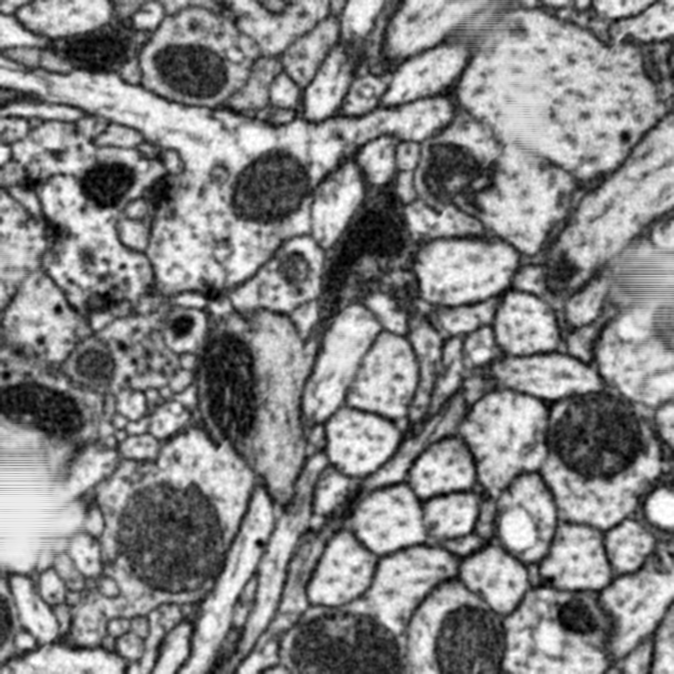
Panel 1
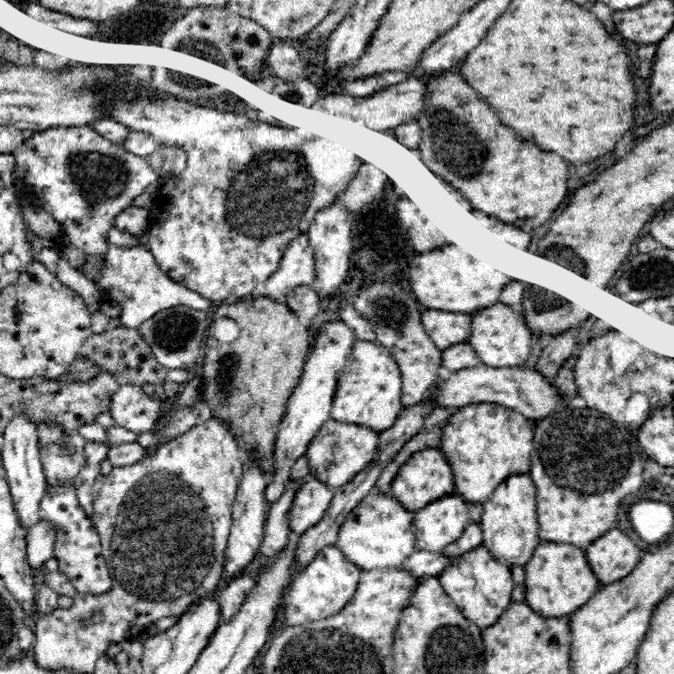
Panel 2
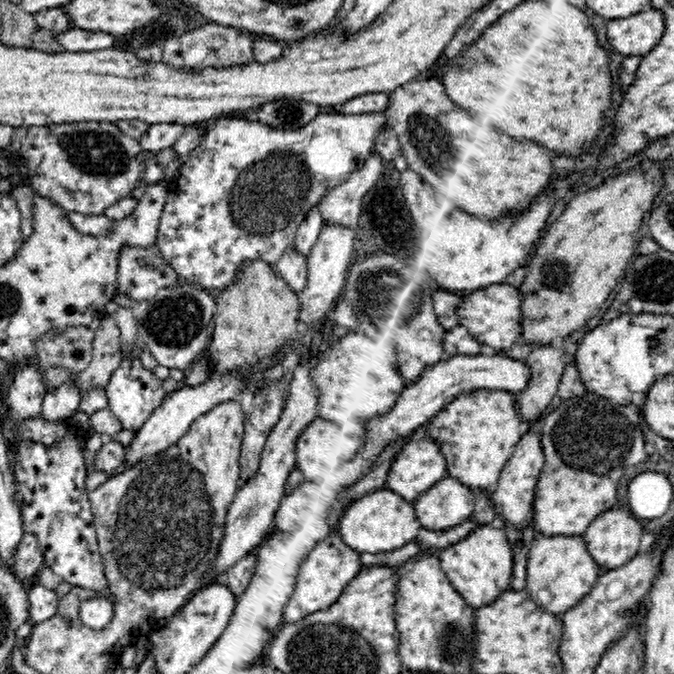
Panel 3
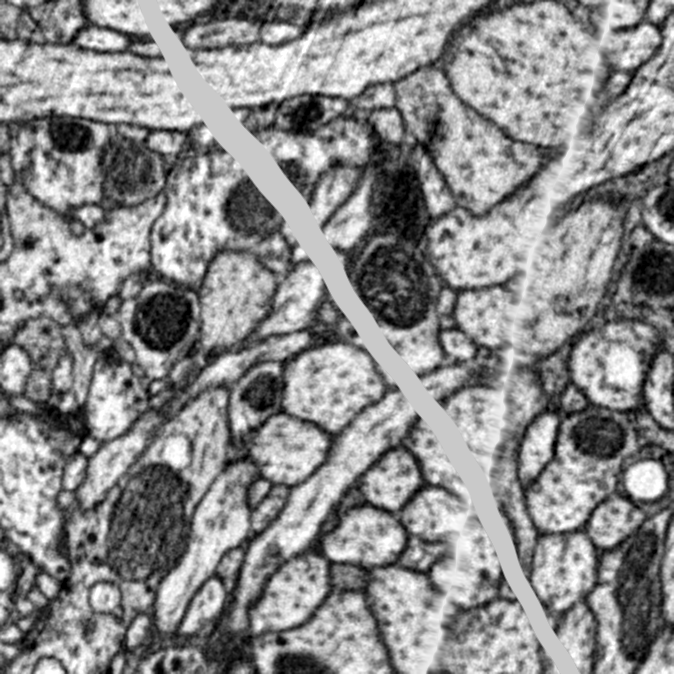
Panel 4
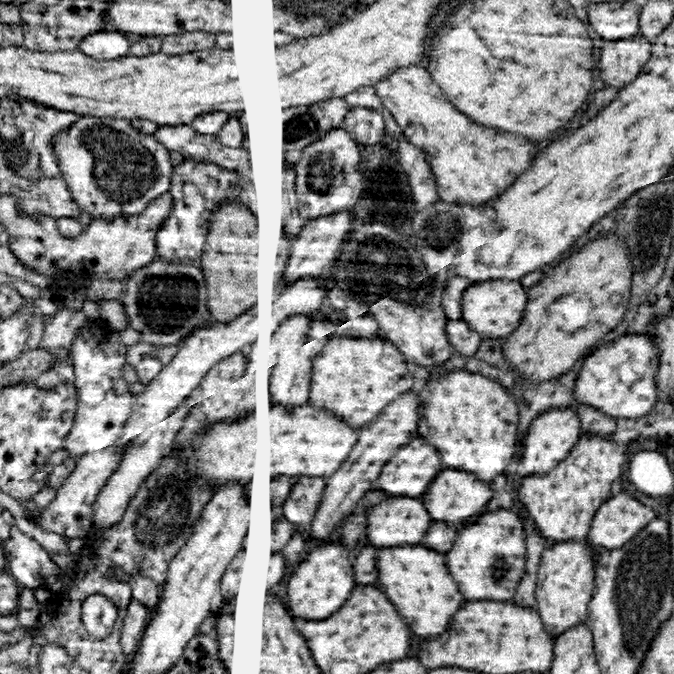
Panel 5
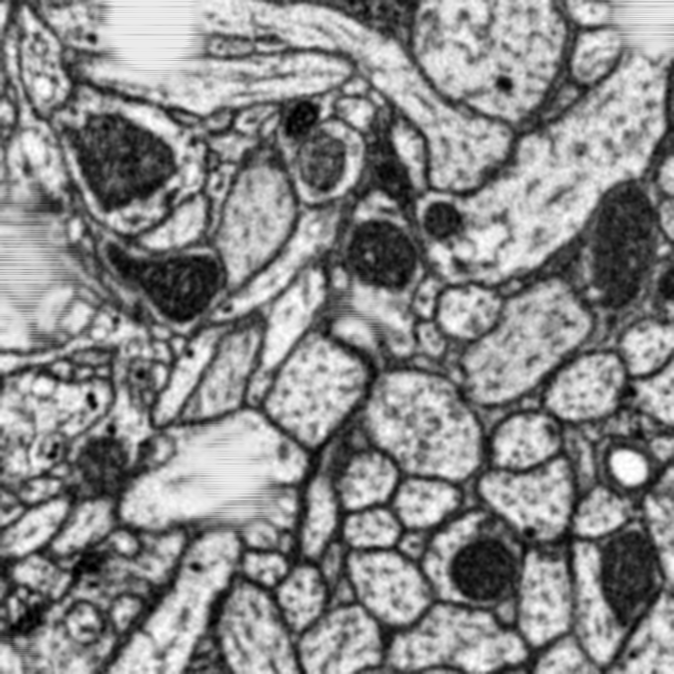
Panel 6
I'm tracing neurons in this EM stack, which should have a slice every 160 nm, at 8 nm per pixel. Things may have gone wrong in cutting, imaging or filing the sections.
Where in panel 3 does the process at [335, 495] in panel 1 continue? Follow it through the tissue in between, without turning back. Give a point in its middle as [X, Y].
[295, 508]

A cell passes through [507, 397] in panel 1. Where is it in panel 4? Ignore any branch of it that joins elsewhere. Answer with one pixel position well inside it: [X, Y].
[469, 430]

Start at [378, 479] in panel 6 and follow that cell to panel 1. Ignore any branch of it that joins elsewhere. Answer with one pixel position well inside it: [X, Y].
[445, 468]

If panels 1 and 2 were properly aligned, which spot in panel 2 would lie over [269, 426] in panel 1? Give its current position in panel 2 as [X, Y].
[260, 439]

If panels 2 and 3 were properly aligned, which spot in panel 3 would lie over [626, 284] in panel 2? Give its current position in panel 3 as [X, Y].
[623, 290]

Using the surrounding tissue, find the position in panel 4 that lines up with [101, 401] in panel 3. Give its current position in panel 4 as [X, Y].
[86, 406]

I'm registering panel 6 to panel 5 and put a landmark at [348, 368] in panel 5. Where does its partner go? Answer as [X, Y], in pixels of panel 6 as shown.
[318, 377]

